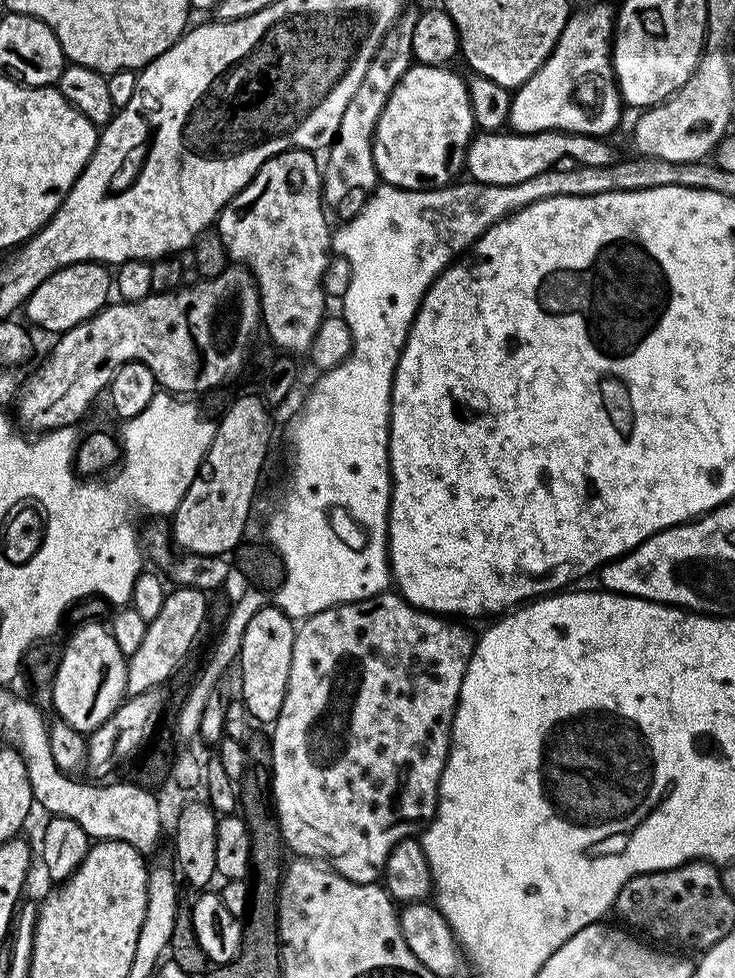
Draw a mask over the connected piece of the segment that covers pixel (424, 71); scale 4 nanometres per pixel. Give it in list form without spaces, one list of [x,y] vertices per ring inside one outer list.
[[[413,63],[394,86],[394,94],[378,118],[372,143],[376,174],[383,183],[410,190],[443,188],[453,183],[452,172],[465,167],[465,152],[476,123],[465,77],[452,70]]]

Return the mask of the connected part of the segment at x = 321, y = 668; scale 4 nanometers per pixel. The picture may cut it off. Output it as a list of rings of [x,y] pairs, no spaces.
[[[385,590],[369,600],[337,604],[335,608],[322,610],[297,627],[294,654],[290,658],[290,678],[286,682],[286,698],[270,735],[270,796],[289,853],[296,852],[292,854],[326,862],[327,867],[350,882],[375,884],[383,877],[386,858],[390,858],[394,845],[415,837],[418,829],[434,818],[442,770],[452,746],[452,719],[456,716],[456,704],[460,700],[462,682],[474,647],[474,636],[460,624],[463,623],[415,608],[399,591]]]

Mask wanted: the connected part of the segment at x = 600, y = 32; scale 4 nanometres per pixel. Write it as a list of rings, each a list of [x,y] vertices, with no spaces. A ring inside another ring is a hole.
[[[592,4],[569,15],[546,62],[521,88],[512,92],[507,127],[513,133],[558,131],[604,138],[619,126],[622,101],[612,69],[616,14],[617,9],[608,4]]]

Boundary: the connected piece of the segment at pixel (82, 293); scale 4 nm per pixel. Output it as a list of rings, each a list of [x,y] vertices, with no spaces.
[[[71,264],[46,278],[23,306],[23,315],[28,315],[29,325],[37,324],[48,332],[59,334],[70,331],[74,326],[89,320],[109,303],[114,280],[109,269],[103,264]]]

